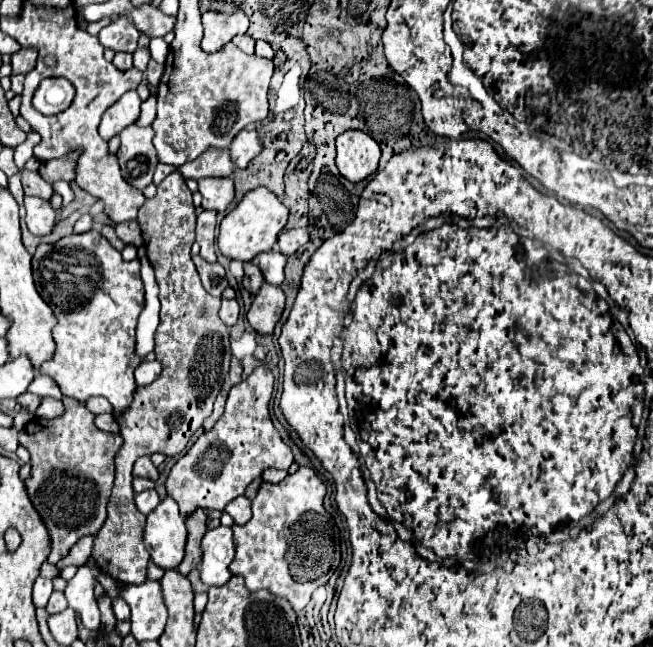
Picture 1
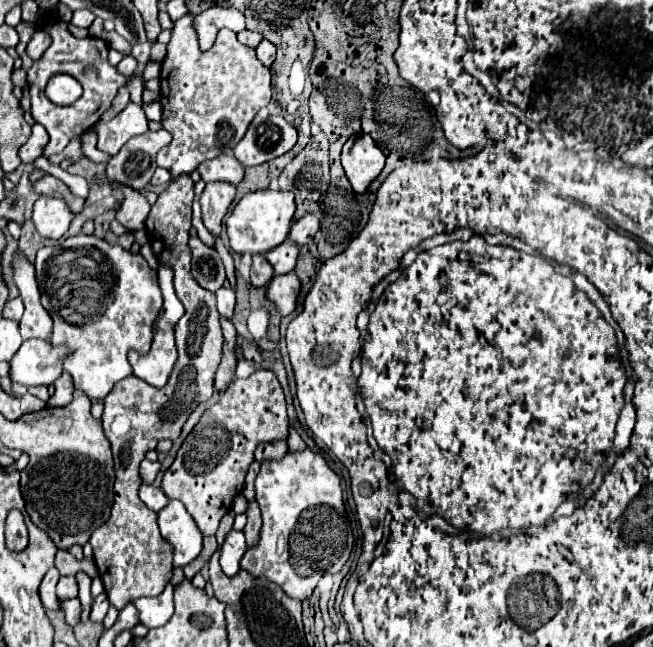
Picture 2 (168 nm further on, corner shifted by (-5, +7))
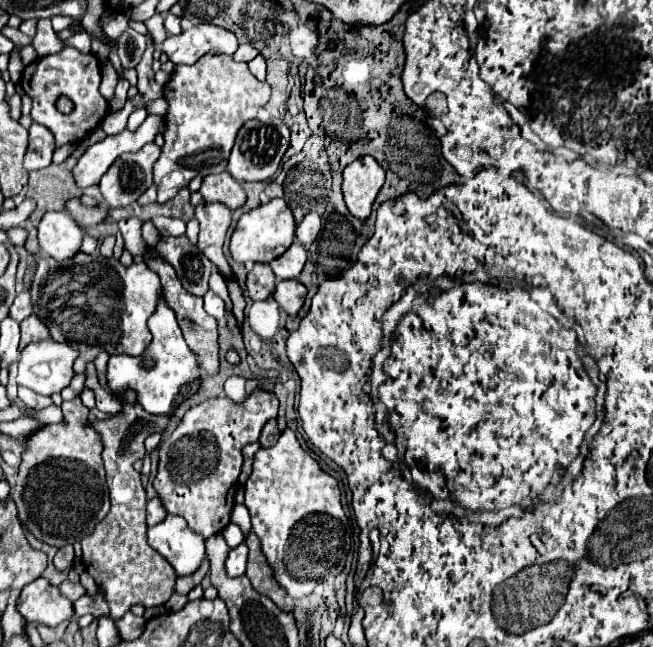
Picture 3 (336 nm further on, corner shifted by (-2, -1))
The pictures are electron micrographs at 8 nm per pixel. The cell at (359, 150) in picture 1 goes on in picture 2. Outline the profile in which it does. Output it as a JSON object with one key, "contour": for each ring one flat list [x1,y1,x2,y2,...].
{"contour":[[366,133,354,135,344,143,342,167,352,189,364,193,384,167,384,153]]}

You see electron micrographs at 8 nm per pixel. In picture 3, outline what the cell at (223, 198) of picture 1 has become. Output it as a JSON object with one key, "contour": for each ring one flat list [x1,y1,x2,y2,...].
{"contour":[[203,203,195,209,195,217,201,223,197,247,203,251,203,255,207,255,207,259,211,259,211,263,225,279,235,279,223,255,225,235,231,225,231,211,221,203]]}

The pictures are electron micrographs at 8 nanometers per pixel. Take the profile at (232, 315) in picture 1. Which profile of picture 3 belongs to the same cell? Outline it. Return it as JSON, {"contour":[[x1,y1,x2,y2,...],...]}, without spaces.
{"contour":[[207,291,207,293,203,295,203,299,205,299,205,311,207,311,211,317,215,317,217,321,225,317,225,303,223,303,223,299,219,299,213,291]]}

